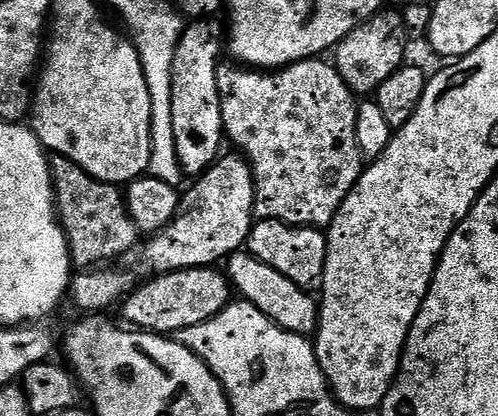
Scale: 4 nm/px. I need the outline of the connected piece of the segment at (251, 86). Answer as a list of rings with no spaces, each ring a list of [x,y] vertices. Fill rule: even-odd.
[[[306,58],[303,62],[293,62],[291,66],[284,66],[273,72],[259,72],[253,68],[239,68],[237,65],[219,65],[218,91],[220,92],[220,108],[222,109],[222,128],[225,137],[244,155],[250,163],[250,171],[254,177],[254,216],[255,219],[276,220],[289,226],[312,226],[315,228],[328,228],[344,200],[352,192],[352,188],[358,183],[358,178],[364,169],[364,159],[360,148],[356,144],[356,112],[358,102],[353,90],[344,84],[338,67],[329,61],[318,58]]]

